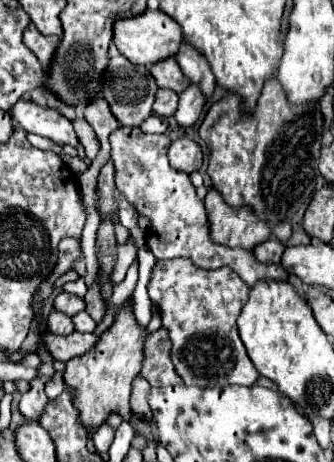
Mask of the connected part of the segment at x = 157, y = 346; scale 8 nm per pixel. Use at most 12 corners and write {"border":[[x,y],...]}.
{"border":[[166,328],[148,334],[144,368],[150,386],[182,384],[170,360]]}

